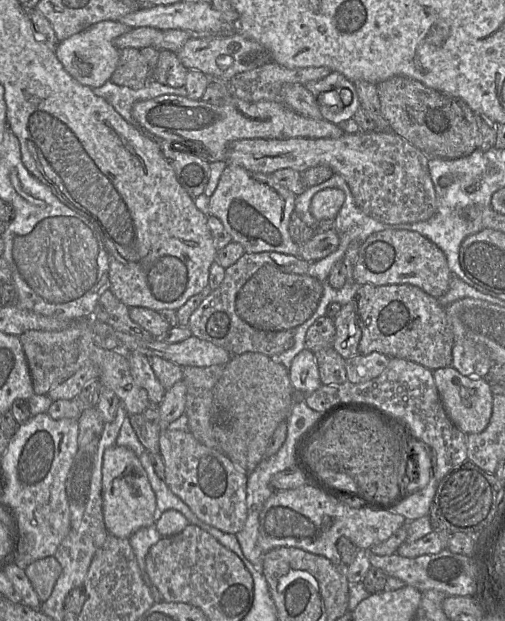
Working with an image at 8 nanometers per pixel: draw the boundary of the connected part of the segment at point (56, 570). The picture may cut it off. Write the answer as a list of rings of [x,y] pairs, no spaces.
[[[54,556],[36,560],[25,568],[25,573],[41,603],[50,597],[61,572],[62,567]]]

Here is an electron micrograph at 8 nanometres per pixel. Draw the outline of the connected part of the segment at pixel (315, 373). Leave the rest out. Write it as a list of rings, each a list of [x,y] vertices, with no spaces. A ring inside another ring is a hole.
[[[305,348],[293,358],[289,377],[295,393],[302,396],[313,393],[322,385],[315,355],[311,350]]]

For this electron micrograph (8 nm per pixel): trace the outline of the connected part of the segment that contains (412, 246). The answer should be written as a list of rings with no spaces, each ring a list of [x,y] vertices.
[[[385,229],[360,244],[353,276],[359,285],[410,284],[438,299],[447,292],[452,273],[443,251],[423,235],[411,230]]]

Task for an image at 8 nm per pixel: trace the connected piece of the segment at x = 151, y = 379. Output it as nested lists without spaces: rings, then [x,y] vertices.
[[[137,352],[126,353],[130,372],[136,384],[146,390],[150,403],[160,404],[163,400],[166,389],[157,379],[149,358]]]

